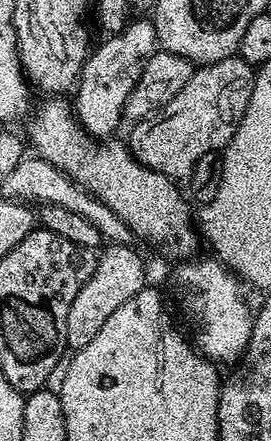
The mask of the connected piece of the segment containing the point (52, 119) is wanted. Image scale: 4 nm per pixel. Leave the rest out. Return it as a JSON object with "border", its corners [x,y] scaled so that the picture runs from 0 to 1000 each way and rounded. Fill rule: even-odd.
{"border":[[[185,220],[125,252],[125,263],[100,283],[92,304],[103,308],[103,324],[129,333],[137,358],[207,374],[266,410],[306,424],[328,442],[347,442],[373,460],[399,465],[413,483],[454,510],[472,517],[498,544],[528,542],[568,560],[587,560],[613,578],[646,578],[646,590],[683,592],[720,576],[716,569],[738,553],[738,533],[723,522],[723,497],[708,485],[708,469],[686,463],[690,444],[657,435],[661,417],[616,401],[605,392],[576,392],[568,383],[546,383],[520,370],[461,322],[432,324],[421,311],[387,320],[351,320],[306,295],[306,288],[277,268],[277,245],[240,234],[240,222]]]}

